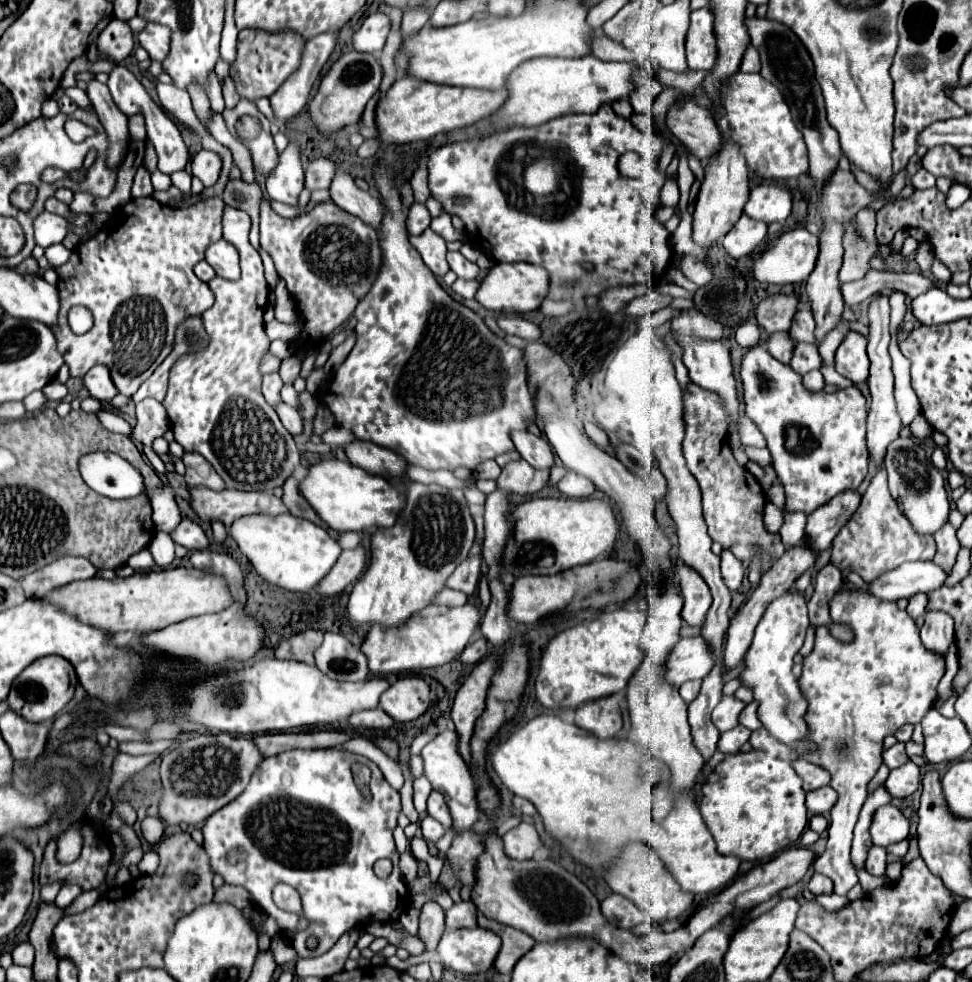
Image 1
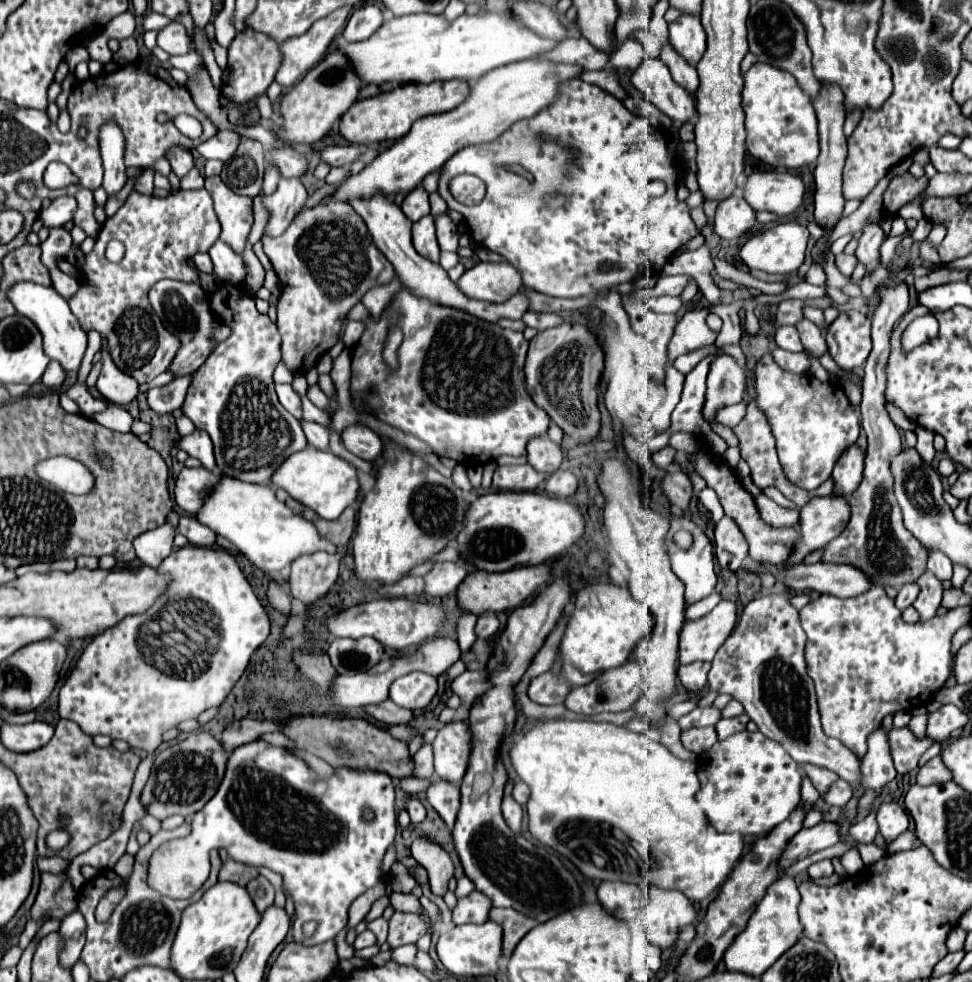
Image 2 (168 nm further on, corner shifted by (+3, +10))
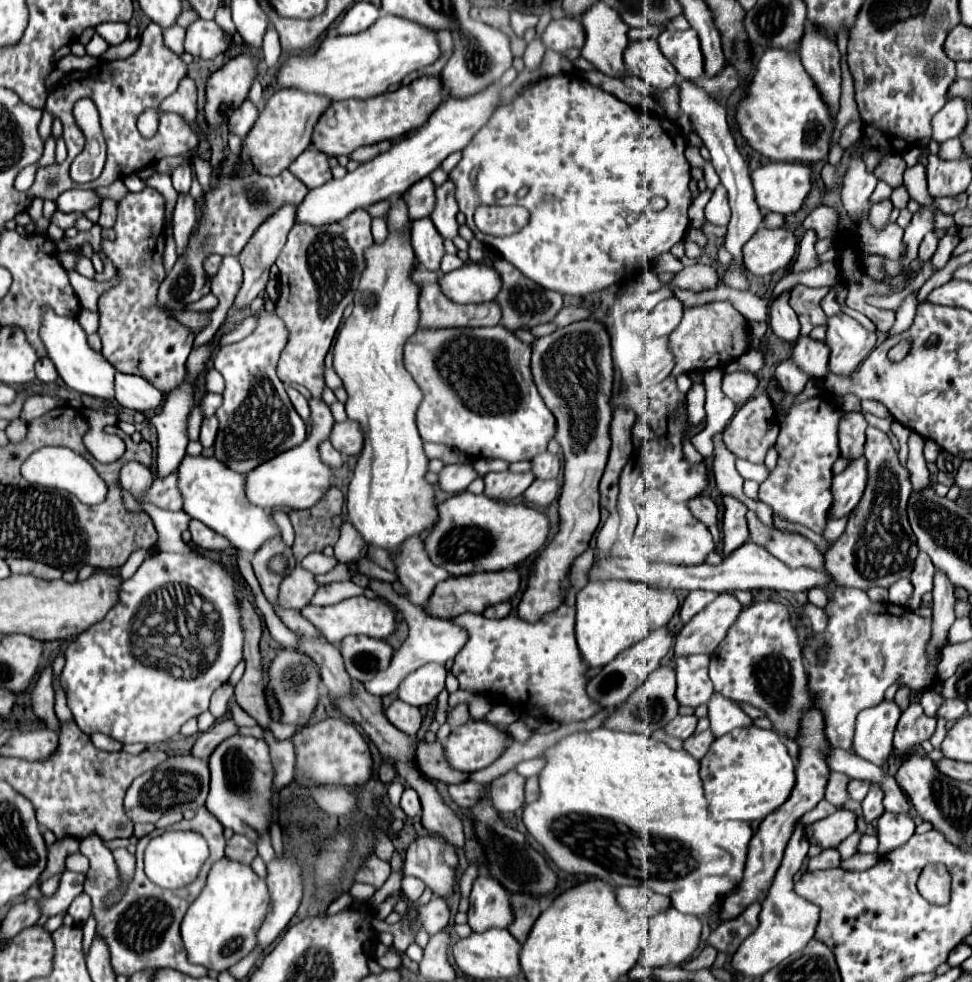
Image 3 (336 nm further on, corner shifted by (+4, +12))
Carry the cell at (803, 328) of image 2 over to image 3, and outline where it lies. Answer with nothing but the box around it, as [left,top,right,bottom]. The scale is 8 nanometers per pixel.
[790,336,830,380]

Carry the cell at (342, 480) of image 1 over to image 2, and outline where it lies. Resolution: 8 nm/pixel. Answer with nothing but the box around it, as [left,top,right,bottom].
[271,450,359,520]

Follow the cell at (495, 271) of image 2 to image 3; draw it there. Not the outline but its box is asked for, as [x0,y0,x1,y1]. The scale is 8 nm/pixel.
[438,264,500,304]

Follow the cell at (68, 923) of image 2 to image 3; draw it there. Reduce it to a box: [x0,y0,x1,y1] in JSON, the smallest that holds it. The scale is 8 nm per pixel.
[68,894,92,926]

